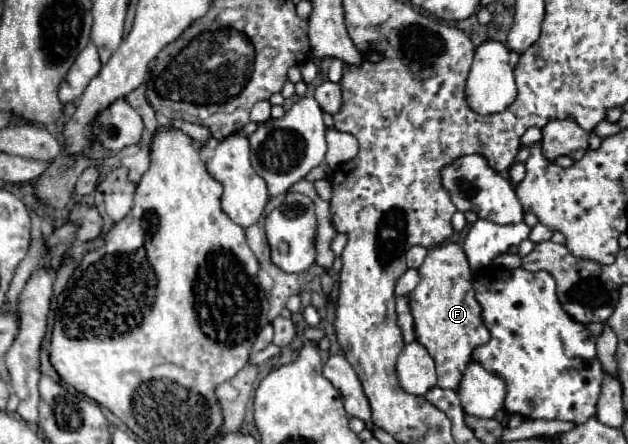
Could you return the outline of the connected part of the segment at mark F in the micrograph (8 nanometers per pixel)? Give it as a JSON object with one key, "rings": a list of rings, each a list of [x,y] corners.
{"rings":[[[444,243],[428,249],[428,255],[418,273],[418,287],[406,295],[414,317],[416,341],[424,345],[430,357],[436,361],[438,387],[458,389],[464,367],[472,361],[472,351],[490,339],[490,331],[484,327],[482,307],[476,301],[472,273],[462,245]]]}

